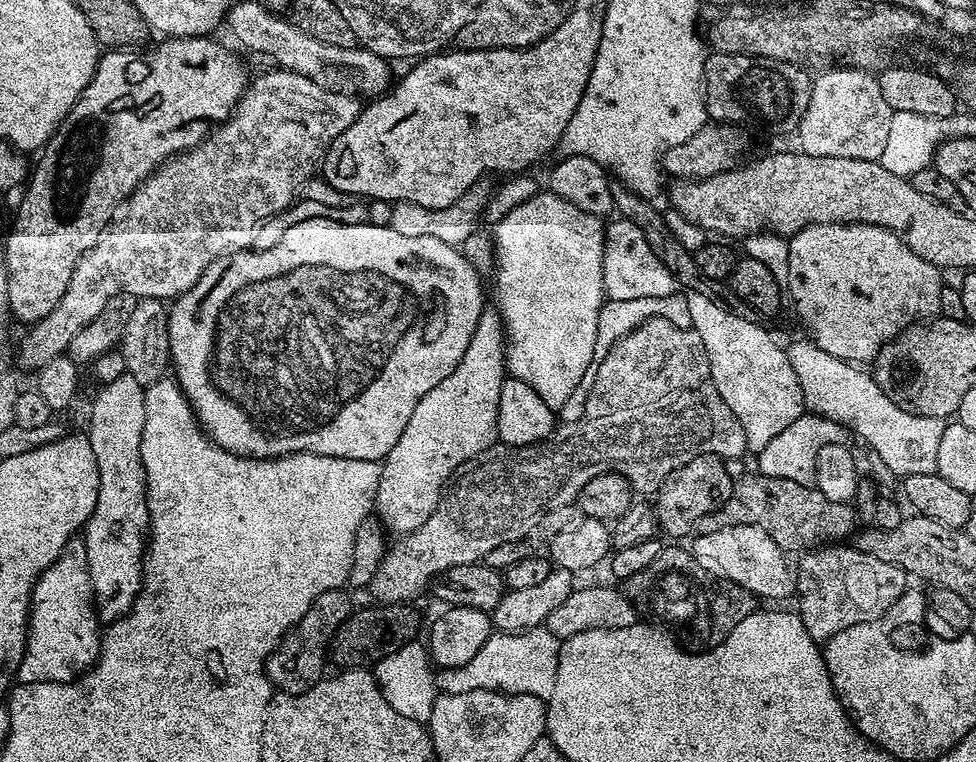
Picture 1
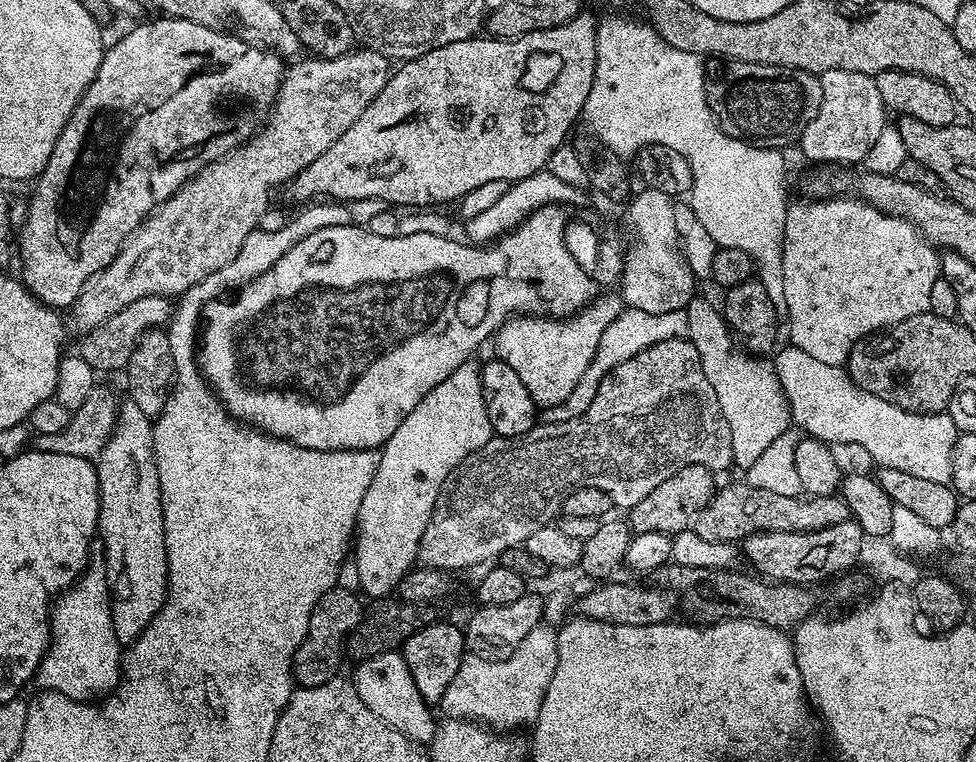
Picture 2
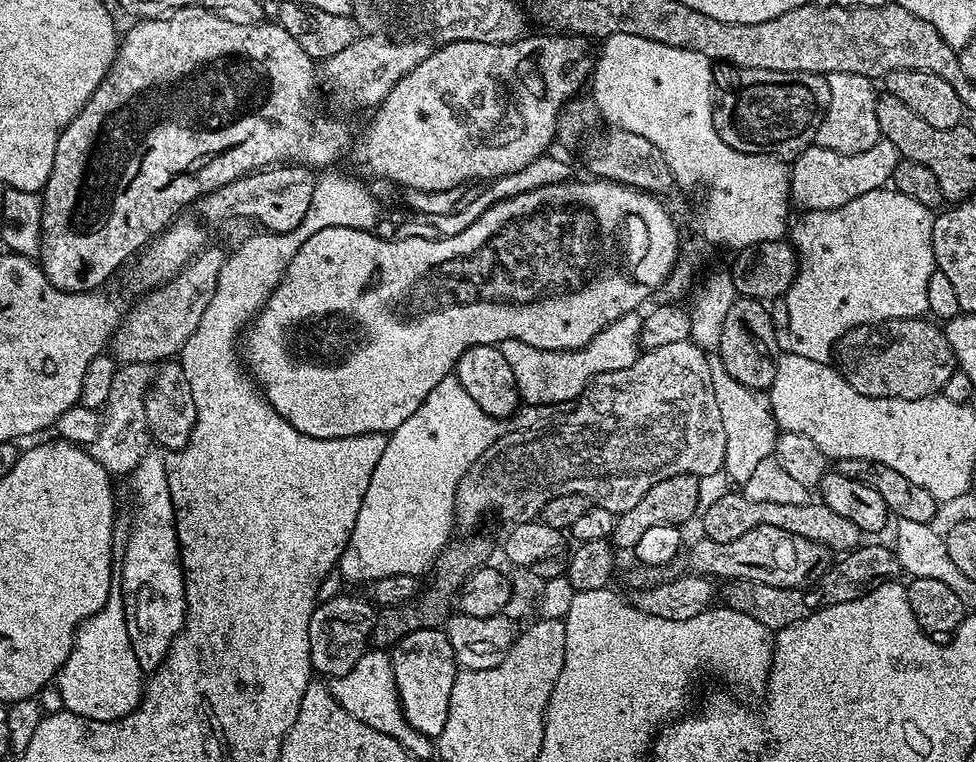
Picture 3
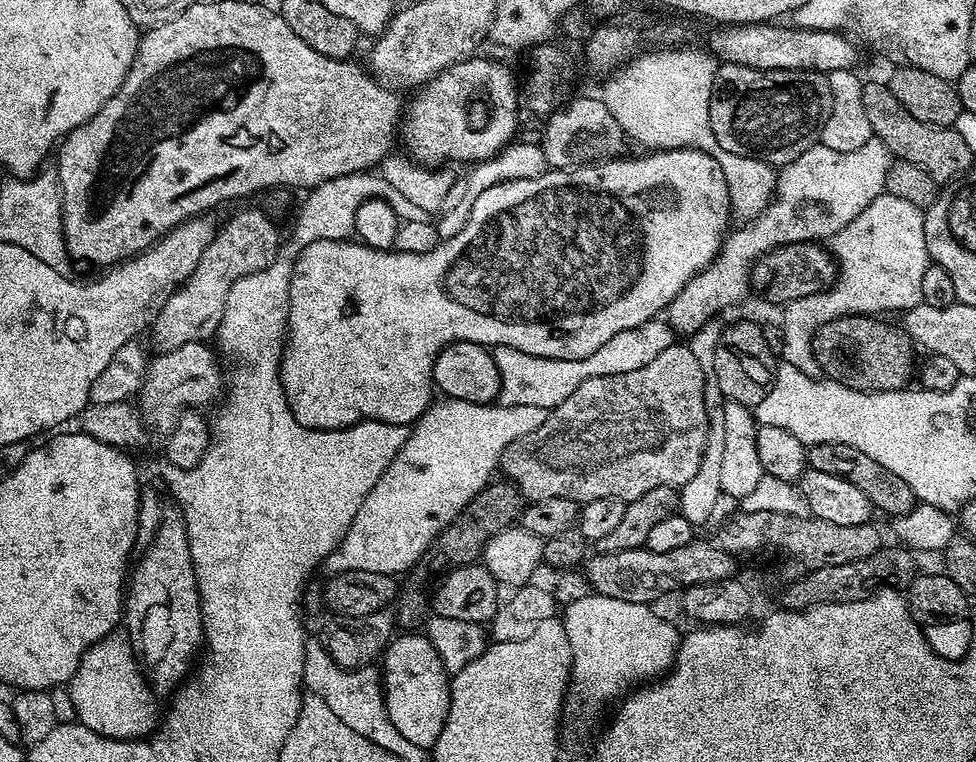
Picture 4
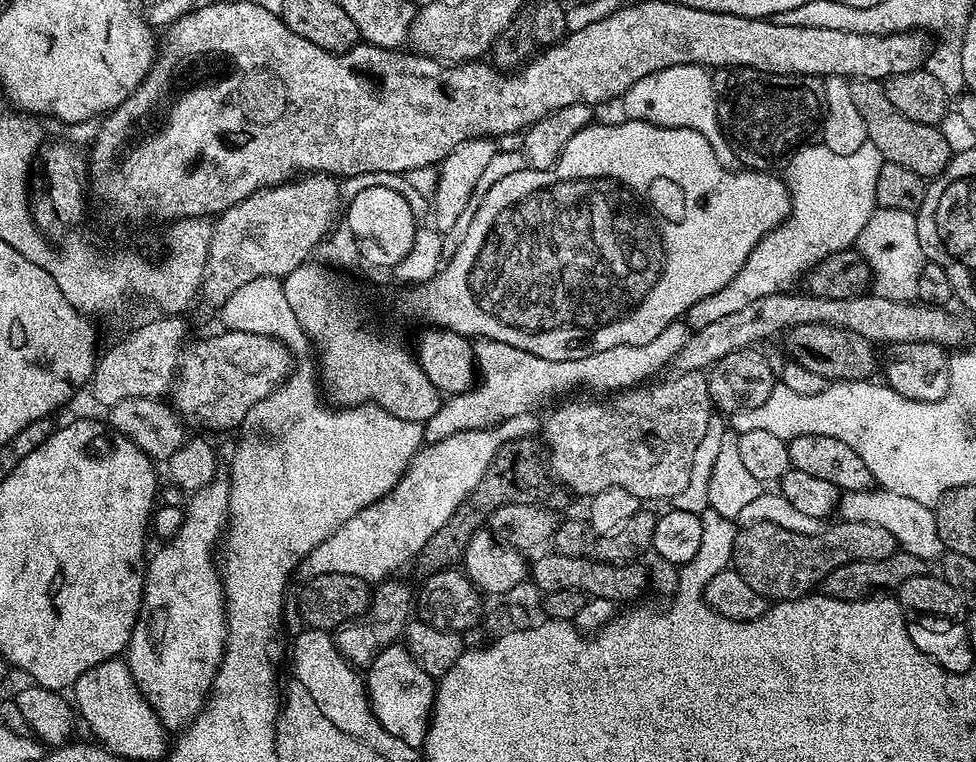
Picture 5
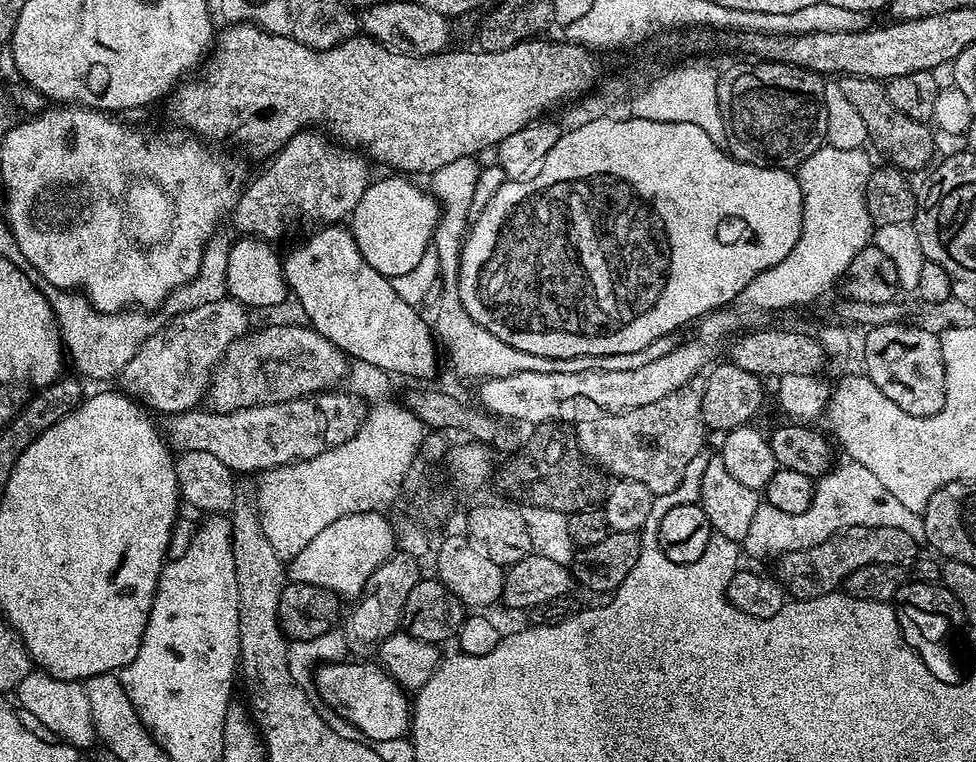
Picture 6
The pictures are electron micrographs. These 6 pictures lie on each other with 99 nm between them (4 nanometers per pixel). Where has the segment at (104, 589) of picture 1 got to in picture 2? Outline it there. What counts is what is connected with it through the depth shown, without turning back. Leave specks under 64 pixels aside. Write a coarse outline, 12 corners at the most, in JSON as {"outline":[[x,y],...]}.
{"outline":[[133,400],[94,460],[114,634],[168,597],[152,425]]}

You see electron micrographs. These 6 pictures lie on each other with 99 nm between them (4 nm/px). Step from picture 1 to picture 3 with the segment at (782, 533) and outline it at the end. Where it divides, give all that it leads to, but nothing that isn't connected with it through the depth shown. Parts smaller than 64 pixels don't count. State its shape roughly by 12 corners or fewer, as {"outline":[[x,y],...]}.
{"outline":[[729,490],[702,532],[731,542],[756,526],[847,554],[860,528],[823,502],[750,502]]}

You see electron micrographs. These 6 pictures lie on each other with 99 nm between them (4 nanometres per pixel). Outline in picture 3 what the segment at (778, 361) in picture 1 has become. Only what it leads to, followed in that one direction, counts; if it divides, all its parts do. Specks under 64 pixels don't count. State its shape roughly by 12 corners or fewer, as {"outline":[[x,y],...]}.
{"outline":[[709,359],[726,430],[723,470],[742,486],[776,451],[767,395]]}

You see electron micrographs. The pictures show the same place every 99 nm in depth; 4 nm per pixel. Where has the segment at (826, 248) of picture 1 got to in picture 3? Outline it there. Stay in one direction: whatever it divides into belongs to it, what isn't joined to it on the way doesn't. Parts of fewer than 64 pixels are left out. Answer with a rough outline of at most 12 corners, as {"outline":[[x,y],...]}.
{"outline":[[885,186],[790,228],[789,351],[919,319],[930,208]]}

